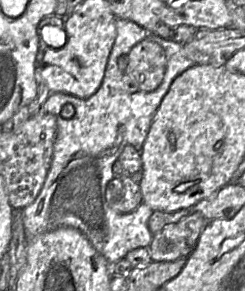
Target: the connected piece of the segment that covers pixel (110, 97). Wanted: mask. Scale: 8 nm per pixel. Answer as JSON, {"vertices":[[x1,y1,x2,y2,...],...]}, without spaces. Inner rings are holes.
{"vertices":[[116,18,116,29,116,39,108,58,103,82,97,92,87,99,82,99,67,93,52,92,45,101,45,111,55,115,57,120,57,132,51,165,37,198,33,203,22,209,23,225,28,244,42,233,61,227,75,228,89,240,93,247,104,256,110,265,126,257,127,253,135,248,148,248,154,235,148,227,148,221,153,211,144,202,129,213,118,213,108,205,105,198,105,190,107,184,115,177,113,164,118,160,124,147,127,145,132,145,139,151,142,150,145,139,154,121,155,114,172,82,177,76,196,64,193,60,186,57,183,43,177,43,172,39,165,39,158,35,150,34,146,28,141,27,133,21],[148,36,160,44,165,50,167,66,164,78,154,91,145,92,139,90,131,94,124,88,122,78,125,73,118,67,118,57,123,54,128,54,137,43],[66,104,71,104,74,107,74,115,71,118,64,118,61,115,61,110]]}

